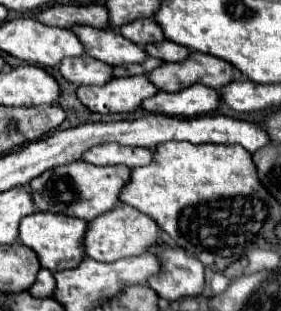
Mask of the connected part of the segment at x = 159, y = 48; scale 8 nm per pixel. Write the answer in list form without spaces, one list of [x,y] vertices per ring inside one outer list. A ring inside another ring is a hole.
[[[163,40],[163,42],[153,42],[145,46],[145,52],[149,56],[161,58],[163,62],[183,62],[185,58],[189,58],[191,50],[187,50],[187,46],[179,46],[171,40]]]

